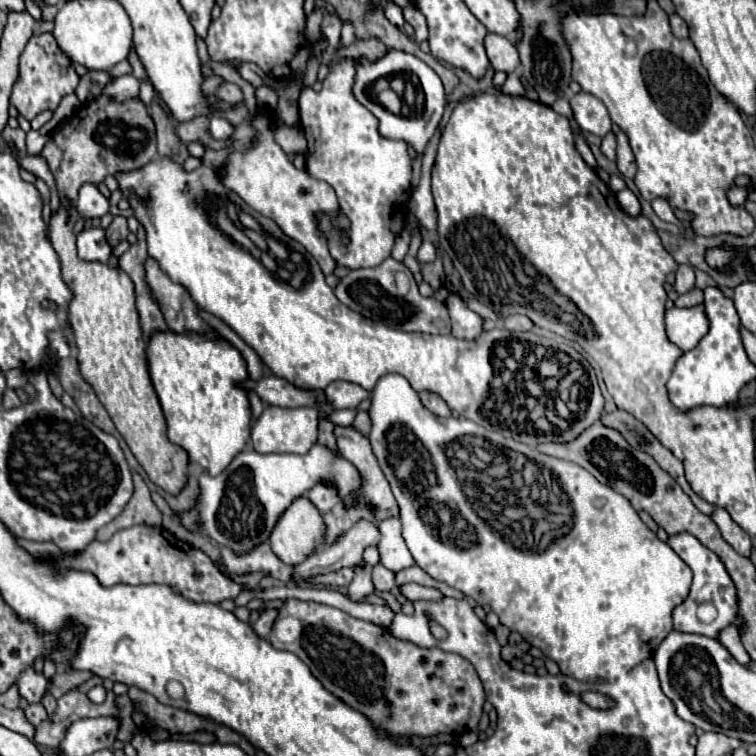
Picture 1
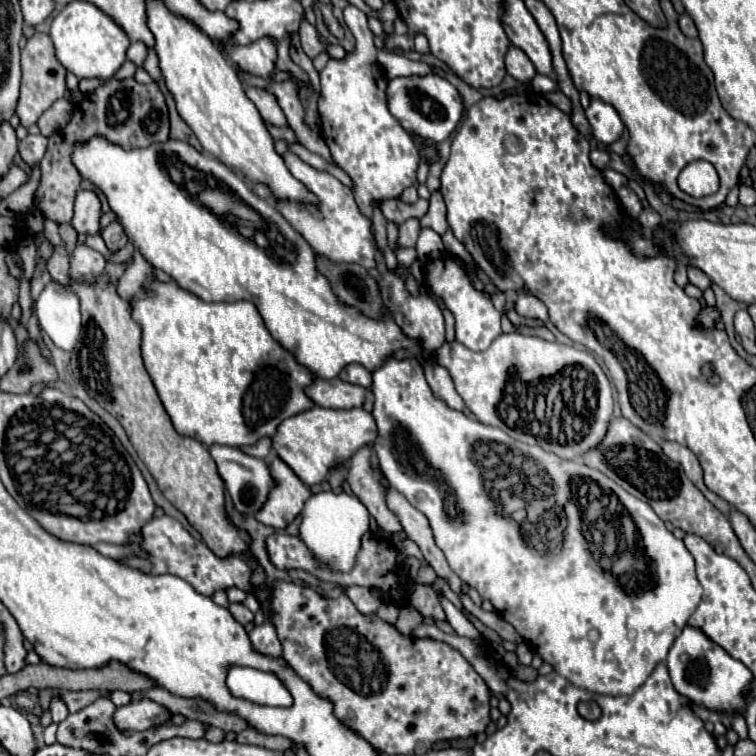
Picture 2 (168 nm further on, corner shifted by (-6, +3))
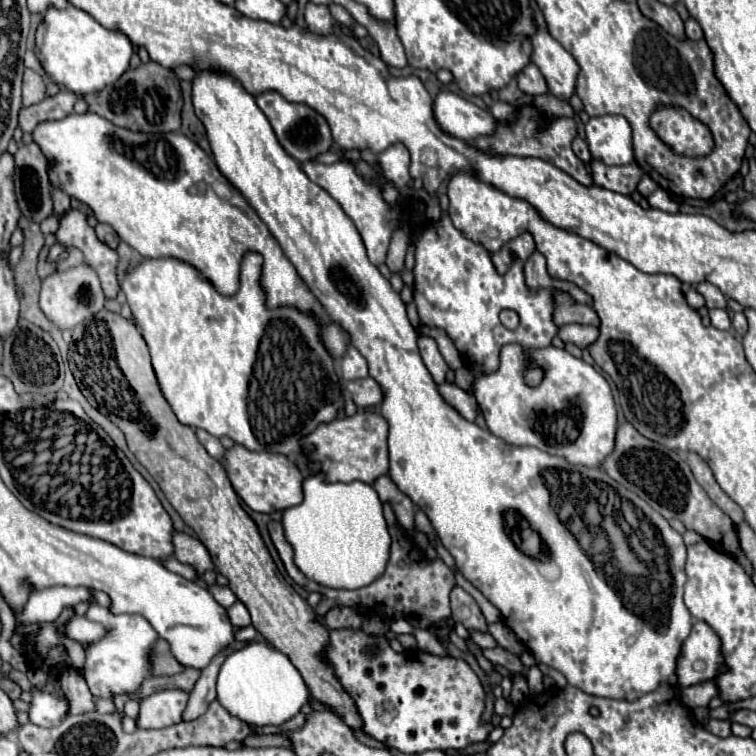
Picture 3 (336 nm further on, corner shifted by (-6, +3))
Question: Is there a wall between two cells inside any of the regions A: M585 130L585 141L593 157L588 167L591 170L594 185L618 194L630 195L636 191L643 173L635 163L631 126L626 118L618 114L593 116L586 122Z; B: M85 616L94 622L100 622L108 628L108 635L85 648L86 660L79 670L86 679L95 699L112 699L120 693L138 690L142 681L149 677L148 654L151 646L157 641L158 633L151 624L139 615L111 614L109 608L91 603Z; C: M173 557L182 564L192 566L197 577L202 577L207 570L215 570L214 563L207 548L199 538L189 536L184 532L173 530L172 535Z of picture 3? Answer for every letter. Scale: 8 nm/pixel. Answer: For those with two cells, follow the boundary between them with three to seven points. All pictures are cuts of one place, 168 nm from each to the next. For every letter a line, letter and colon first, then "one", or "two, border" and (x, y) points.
A: two, border (593, 159), (601, 159), (610, 164), (634, 163)
B: one
C: one

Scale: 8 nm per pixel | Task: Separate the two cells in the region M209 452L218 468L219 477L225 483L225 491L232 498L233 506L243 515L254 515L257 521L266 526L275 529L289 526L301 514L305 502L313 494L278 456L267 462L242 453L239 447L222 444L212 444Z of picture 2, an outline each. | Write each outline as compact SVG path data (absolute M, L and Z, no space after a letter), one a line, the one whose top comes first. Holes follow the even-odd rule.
M212 444L209 447L211 458L218 468L218 475L225 483L225 491L232 498L233 506L243 515L256 515L266 503L270 490L274 487L274 479L270 475L267 461L254 458L241 452L239 447Z
M278 456L267 463L274 487L255 519L266 526L284 529L301 514L302 507L313 493Z

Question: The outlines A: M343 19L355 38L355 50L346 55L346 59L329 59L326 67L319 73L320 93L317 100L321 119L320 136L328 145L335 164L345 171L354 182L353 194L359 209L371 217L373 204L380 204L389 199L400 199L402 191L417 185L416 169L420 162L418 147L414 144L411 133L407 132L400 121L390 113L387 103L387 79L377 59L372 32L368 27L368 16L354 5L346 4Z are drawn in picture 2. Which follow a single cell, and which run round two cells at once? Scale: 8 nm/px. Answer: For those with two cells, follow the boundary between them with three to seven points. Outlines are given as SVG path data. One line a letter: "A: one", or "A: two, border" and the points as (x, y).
A: one

